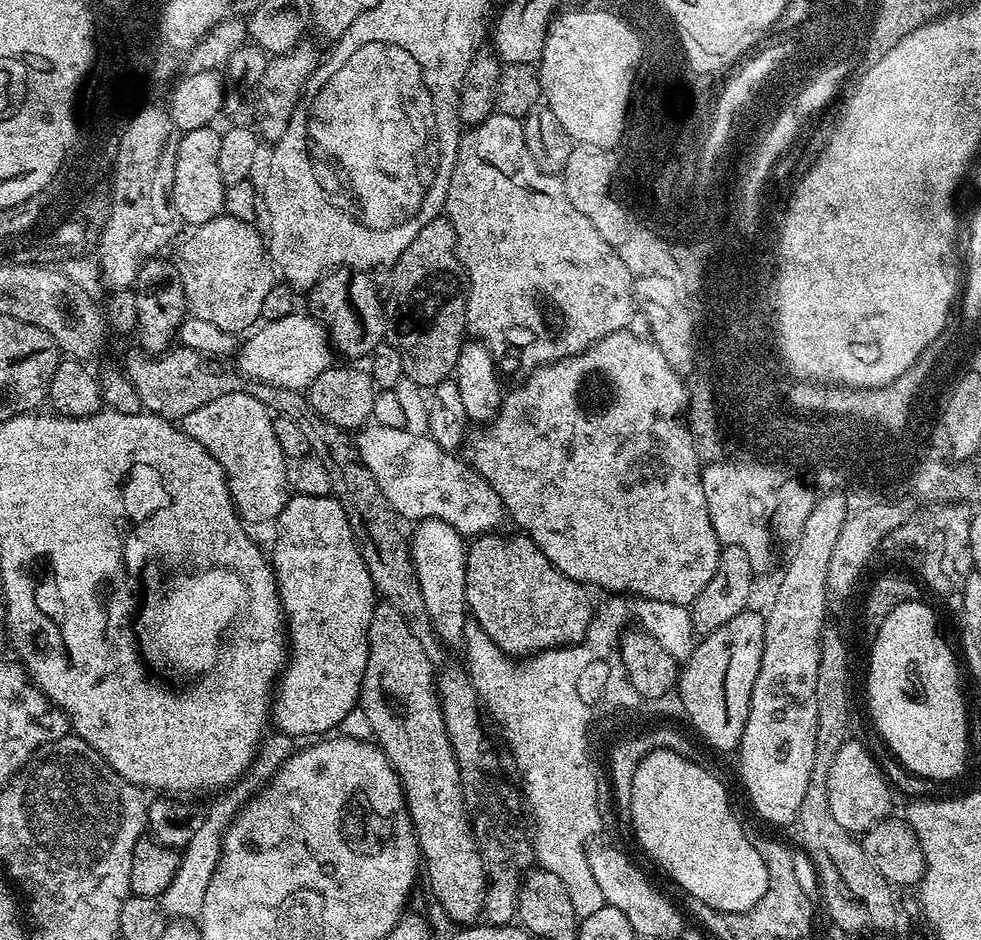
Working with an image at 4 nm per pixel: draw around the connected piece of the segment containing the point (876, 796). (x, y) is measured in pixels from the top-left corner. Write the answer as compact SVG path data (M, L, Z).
M849 739L827 764L828 776L823 781L830 802L830 814L834 814L838 826L853 834L863 834L891 813L888 811L892 808L892 792L866 745Z

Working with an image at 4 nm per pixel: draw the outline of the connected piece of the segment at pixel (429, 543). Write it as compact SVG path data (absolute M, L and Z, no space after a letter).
M428 518L417 523L410 538L412 567L423 595L424 612L429 616L435 635L446 642L460 643L468 632L467 600L465 598L466 562L465 537L441 519Z

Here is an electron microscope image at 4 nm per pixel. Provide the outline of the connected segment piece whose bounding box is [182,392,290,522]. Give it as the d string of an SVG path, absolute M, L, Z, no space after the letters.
M244 392L215 398L182 421L184 431L207 448L223 466L231 487L232 502L248 522L275 521L290 499L290 460L284 455L282 446L278 446L273 419L273 413L266 405Z

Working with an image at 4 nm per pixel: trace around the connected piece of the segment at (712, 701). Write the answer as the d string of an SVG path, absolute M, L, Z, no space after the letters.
M745 610L742 614L738 614L734 618L730 618L730 622L726 622L726 626L722 626L718 630L707 633L697 643L696 649L692 652L690 659L683 661L682 667L679 669L678 693L681 696L682 706L684 707L684 716L694 727L700 731L700 736L708 744L713 744L716 748L732 748L735 749L739 745L742 738L742 730L746 726L746 718L748 717L748 707L750 706L750 694L754 690L754 678L758 678L758 670L762 666L762 650L764 649L764 621L765 617L760 616L753 610Z

